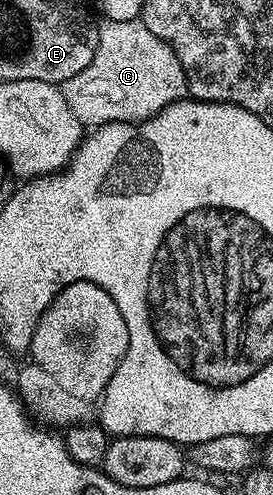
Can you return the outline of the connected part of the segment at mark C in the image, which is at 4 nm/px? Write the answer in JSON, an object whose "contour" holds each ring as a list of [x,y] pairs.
{"contour":[[[104,20],[99,28],[94,60],[78,76],[70,76],[59,87],[81,126],[95,128],[111,122],[144,122],[188,94],[186,72],[182,72],[178,56],[142,20]]]}

